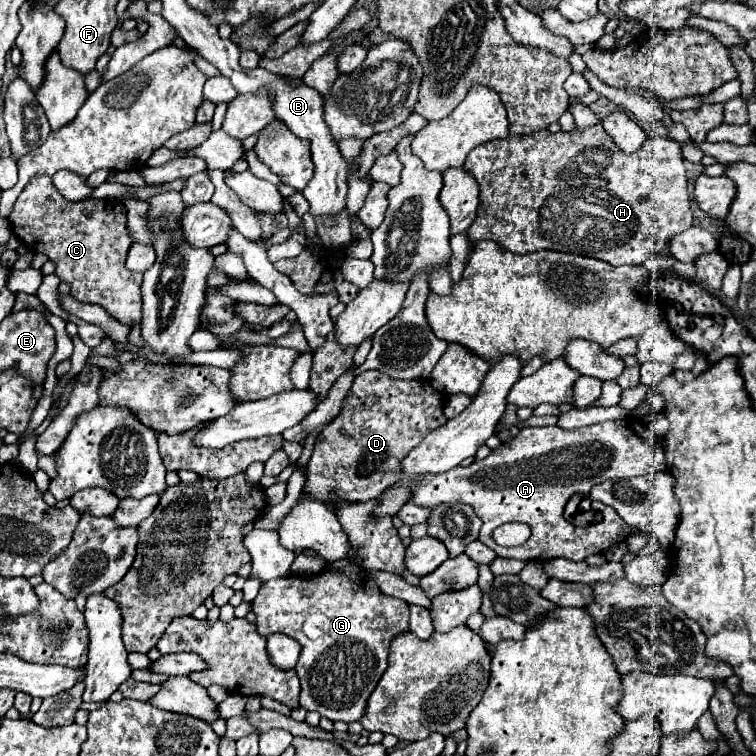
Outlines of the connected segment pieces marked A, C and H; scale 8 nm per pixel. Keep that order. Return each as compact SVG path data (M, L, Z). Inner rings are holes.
M628 416L572 430L560 426L526 426L516 438L492 450L490 456L470 466L456 466L444 474L416 476L408 488L410 502L416 506L430 508L440 502L470 504L484 522L480 540L502 558L544 562L546 558L564 556L582 562L592 554L602 554L610 546L624 542L632 534L632 528L620 520L616 510L588 498L590 488L614 478L614 474L652 474L660 470L666 470L660 438L646 420ZM574 494L582 496L580 504L584 510L602 512L602 522L584 528L566 522L562 516L564 506ZM506 522L526 522L532 528L528 542L516 548L498 546L492 532Z
M48 176L30 178L28 186L18 196L10 214L12 232L32 252L44 252L56 264L56 276L68 282L72 296L78 302L98 304L116 320L132 326L140 322L140 282L142 276L128 272L124 262L132 240L128 238L124 204L114 200L86 198L80 202L68 202L48 182Z
M600 124L584 130L574 128L572 132L560 130L556 134L550 130L510 134L472 150L464 162L464 168L480 184L480 206L476 220L468 230L470 244L478 240L496 240L500 246L514 250L516 254L560 250L592 256L612 266L624 266L644 264L650 256L668 248L672 234L692 228L682 144L672 138L648 136L640 150L626 154L616 146L616 142L612 142Z

